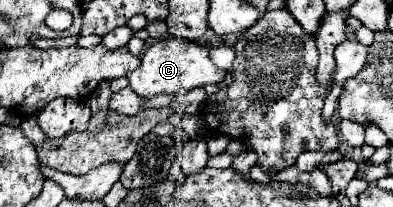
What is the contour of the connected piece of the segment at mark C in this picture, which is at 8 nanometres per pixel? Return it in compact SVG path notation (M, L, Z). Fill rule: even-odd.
M164 38L156 44L152 44L144 52L140 66L128 74L130 88L142 98L152 98L152 96L158 96L164 92L184 94L198 86L222 82L228 72L224 72L212 64L212 60L208 56L208 48L212 48L208 42L190 42L190 40L180 40L180 38Z

